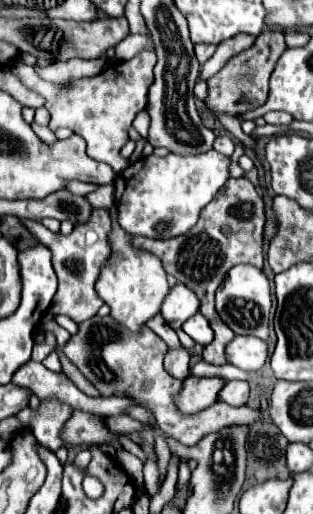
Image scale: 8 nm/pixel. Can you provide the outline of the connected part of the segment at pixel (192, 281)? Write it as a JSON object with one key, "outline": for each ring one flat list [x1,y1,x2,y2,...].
{"outline":[[242,177,242,179,228,179,226,185,216,193,216,197,202,209,198,223,184,233,182,237,166,239,166,241,154,241,144,237,134,237,134,245,142,247,150,253,154,253,168,275,174,275,178,283,184,283,190,287,198,299,200,299,200,313,208,319,210,327,214,329,214,341,204,347,204,361,214,365,224,365,224,347,232,341,234,333,232,329,222,323,214,309,214,293,224,281,226,273,238,265,248,263,258,269,262,269,264,263,264,239,262,239,262,227,264,227,264,203,254,185]]}

